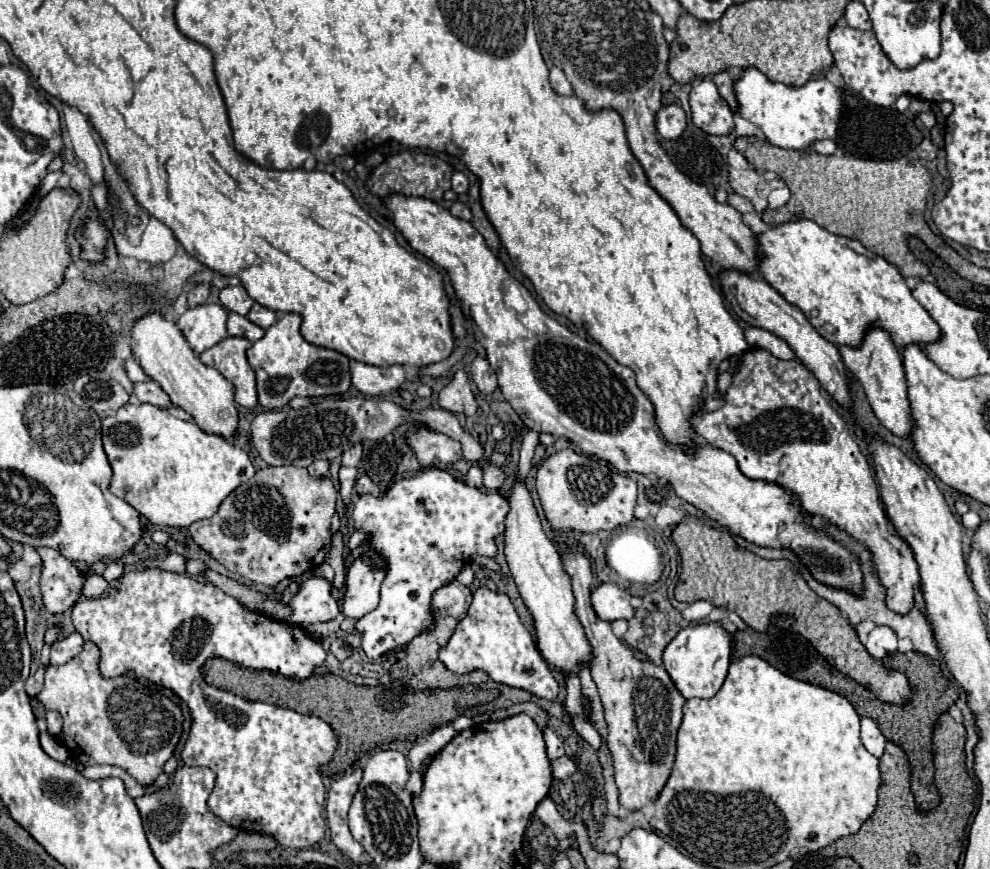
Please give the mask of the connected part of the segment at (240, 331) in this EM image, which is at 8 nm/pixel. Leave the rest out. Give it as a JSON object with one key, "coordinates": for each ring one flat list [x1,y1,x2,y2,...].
{"coordinates":[[229,312,227,330,229,330,229,336,241,336,241,338,247,338,251,342,257,342,265,334,263,328,259,328,249,318,245,318,241,314,235,314,235,312]]}

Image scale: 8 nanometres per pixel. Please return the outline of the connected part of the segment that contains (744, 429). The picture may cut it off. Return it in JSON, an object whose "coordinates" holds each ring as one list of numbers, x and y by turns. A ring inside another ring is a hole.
{"coordinates":[[749,348,745,354,743,354,743,360,741,360,741,368,737,370,737,374,733,376,733,382,725,394,725,404,721,410,715,410,715,412,709,412,709,414,697,414,691,418,691,424,693,424,693,430,699,438,703,438,707,444,715,446,715,448,721,448,725,452,729,452,737,464,739,464,739,470,747,476,747,478,753,478,753,480,765,480,765,482,775,482,787,490,791,490,793,494,797,494,801,498,801,506,803,506,803,512,809,512,809,514,817,514,817,516,823,516,823,518,829,518,833,524,845,528,851,536,855,536,857,540,865,542,873,556,875,556,875,570,883,582,883,586,887,588,887,606,897,612,897,614,907,614,913,606,915,606,915,600,913,600,913,590,915,586,919,586,919,570,917,570,917,562,915,562,915,556,911,552,911,548,907,546,905,540,901,540,899,536,891,536,889,530,887,530,887,520,883,516,883,510,879,506,879,492,877,492,877,484,871,476,871,468,869,468,869,462,867,458,863,456,863,452,859,450,859,446,855,444,855,440,849,436,847,432,847,426,845,426,845,420,837,414,837,410,833,410,833,406,827,402,827,398,821,394,821,386,819,382,815,380,815,376,797,360,779,360,775,358,771,352,767,354,767,350,761,350,761,348]]}

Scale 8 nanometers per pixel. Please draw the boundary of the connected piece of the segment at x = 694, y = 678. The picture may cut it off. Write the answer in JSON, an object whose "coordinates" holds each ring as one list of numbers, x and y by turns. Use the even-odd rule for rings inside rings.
{"coordinates":[[697,624,683,628,663,650,663,666,683,698,713,698,727,678,731,662,731,634,719,624]]}

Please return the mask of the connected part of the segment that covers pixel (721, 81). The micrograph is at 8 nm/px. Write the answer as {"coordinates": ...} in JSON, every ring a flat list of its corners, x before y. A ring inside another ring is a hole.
{"coordinates":[[719,72,713,76,713,82,719,88,719,94,725,98,725,102,731,106,731,110,737,110,737,102,735,102,735,94,733,94,733,76,729,72]]}

